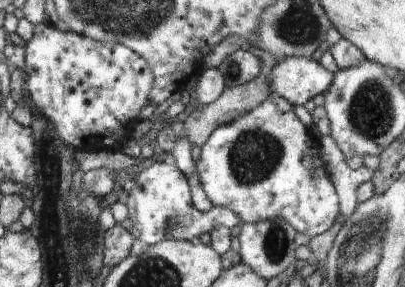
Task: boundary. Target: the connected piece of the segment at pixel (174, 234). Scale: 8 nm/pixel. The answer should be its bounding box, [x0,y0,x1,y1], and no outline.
[124,160,242,247]

